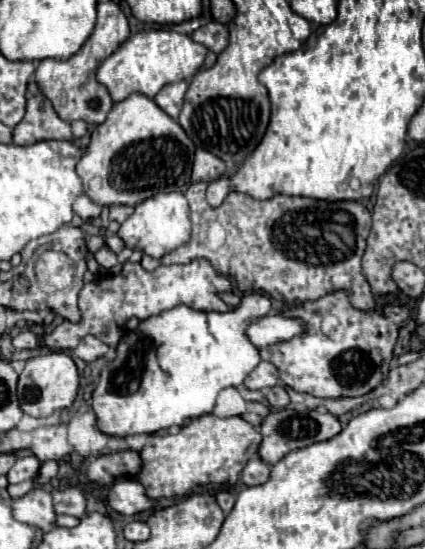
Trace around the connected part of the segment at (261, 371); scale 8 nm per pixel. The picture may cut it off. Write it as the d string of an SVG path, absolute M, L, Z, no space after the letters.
M260 362L254 372L250 372L250 376L244 380L244 386L250 388L250 390L262 390L262 388L268 388L268 386L276 386L280 384L280 378L278 378L278 370L274 368L274 364L270 362Z

